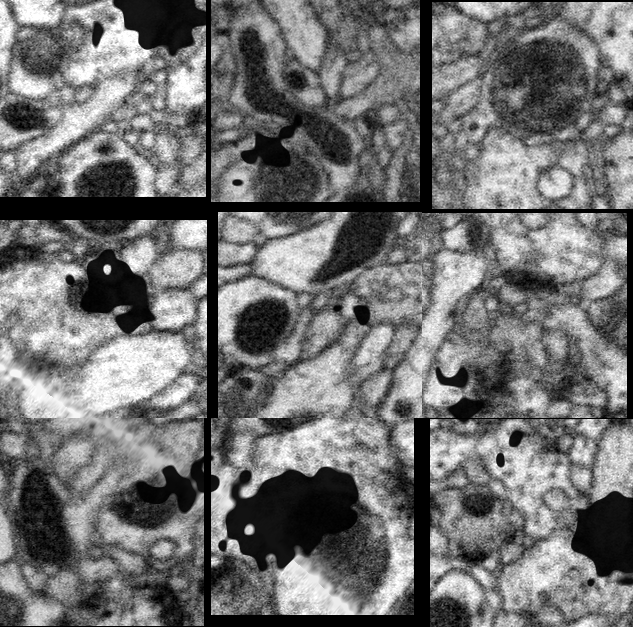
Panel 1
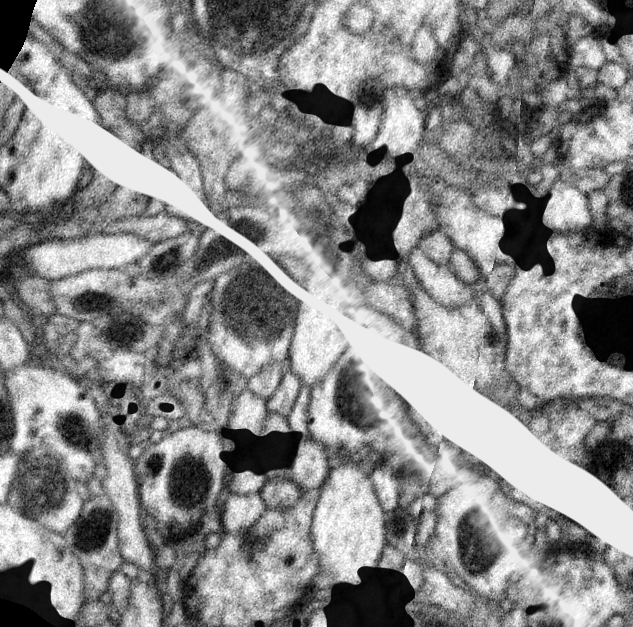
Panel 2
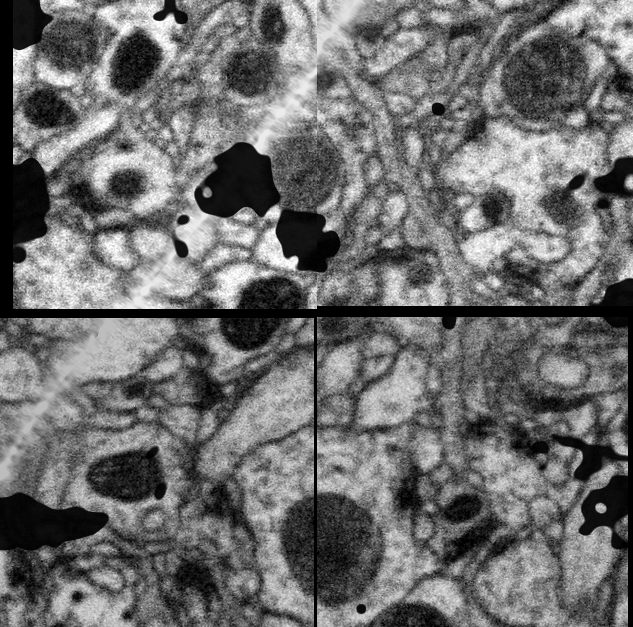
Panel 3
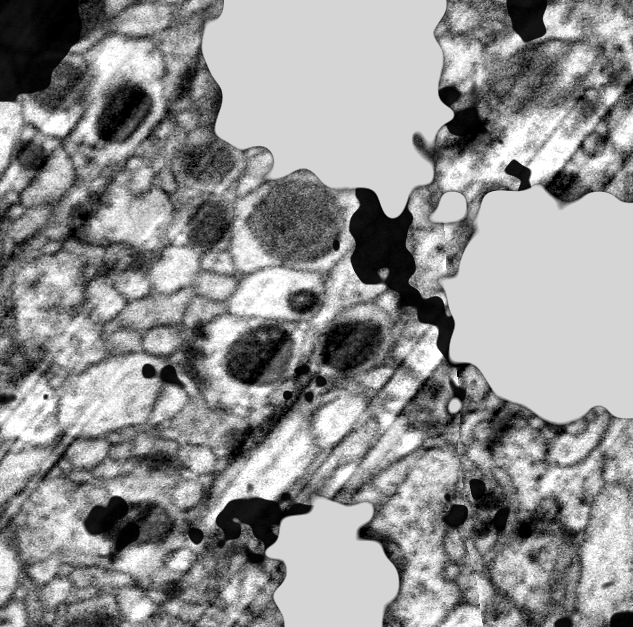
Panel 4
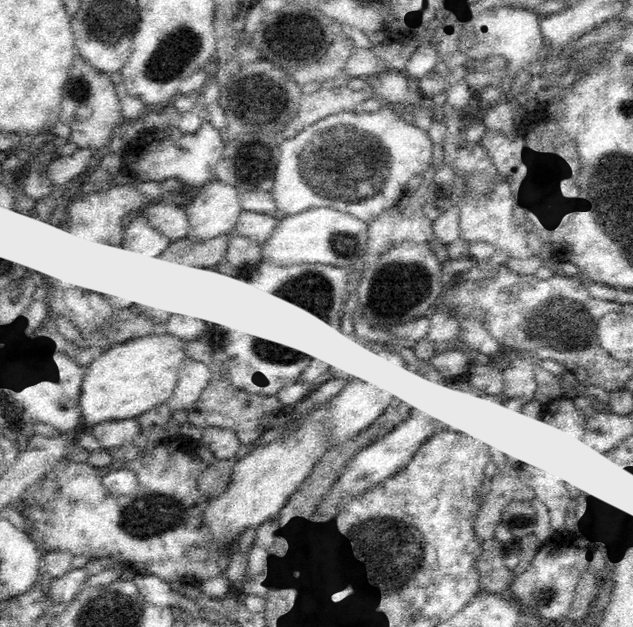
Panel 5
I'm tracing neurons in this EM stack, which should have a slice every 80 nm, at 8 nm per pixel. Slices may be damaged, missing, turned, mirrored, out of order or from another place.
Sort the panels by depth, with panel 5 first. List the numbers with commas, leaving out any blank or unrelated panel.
5, 4, 3, 2, 1

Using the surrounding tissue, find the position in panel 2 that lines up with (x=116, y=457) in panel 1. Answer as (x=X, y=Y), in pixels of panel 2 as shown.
(x=428, y=548)

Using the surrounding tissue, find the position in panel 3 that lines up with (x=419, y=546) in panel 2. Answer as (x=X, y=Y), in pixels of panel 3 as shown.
(x=97, y=418)

